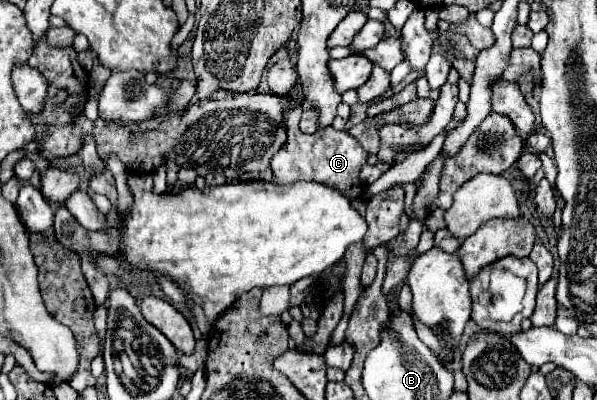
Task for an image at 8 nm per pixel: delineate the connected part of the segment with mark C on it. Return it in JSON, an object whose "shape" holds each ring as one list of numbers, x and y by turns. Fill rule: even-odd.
{"shape":[[296,85,286,94,286,98,292,104,292,107,287,109,283,115,288,140,280,148,280,152,272,158,272,170,274,170,278,184,292,184,294,180,312,180,312,182,322,182,326,186,336,186,350,200,362,196,364,188,360,184,358,174,360,174,362,164,366,162,366,152,346,130,338,132,332,126,319,129,310,136,302,134,298,127,303,111,301,106,303,99,298,94,299,88,300,85]]}

